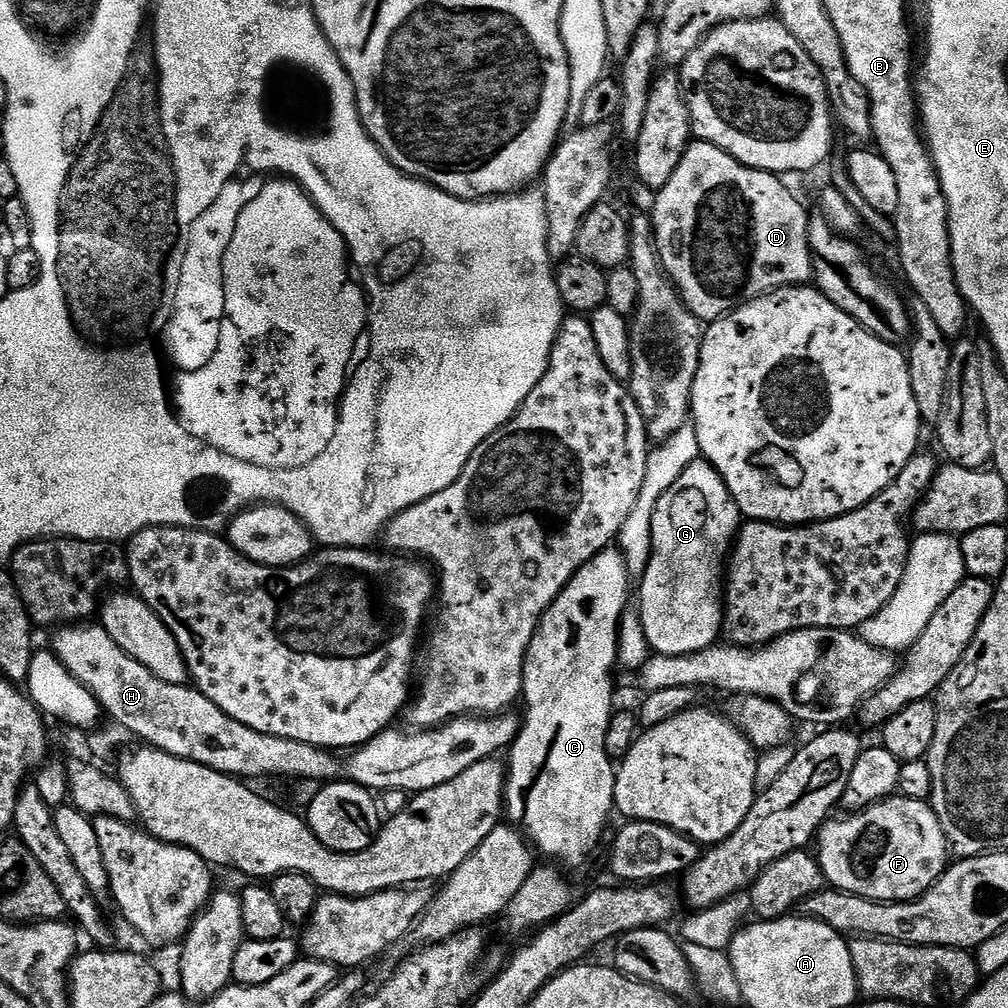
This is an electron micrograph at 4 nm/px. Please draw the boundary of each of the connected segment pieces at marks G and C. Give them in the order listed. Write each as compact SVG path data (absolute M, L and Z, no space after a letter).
M703 458L696 460L690 466L686 466L686 470L682 470L678 482L674 482L674 486L670 486L670 490L666 490L666 494L662 494L662 498L652 515L652 557L646 566L644 575L639 577L638 580L638 584L640 584L638 615L642 630L648 639L648 647L653 653L661 656L685 656L686 654L694 654L698 650L713 647L721 639L724 626L724 598L726 595L726 557L734 547L736 534L740 531L741 523L740 508L734 502L726 482L716 473L714 466Z
M609 546L603 552L599 552L586 566L582 566L570 578L570 582L558 594L558 598L544 611L540 625L536 627L536 637L530 642L528 653L524 655L524 690L522 693L522 705L524 704L524 720L519 721L515 740L510 745L510 751L506 759L506 783L502 788L502 800L506 805L506 816L513 825L518 826L519 831L530 841L531 847L537 853L549 856L557 865L569 864L576 868L596 846L604 827L608 824L608 815L614 812L614 786L616 785L616 768L612 757L606 754L604 735L608 724L612 721L614 705L612 705L612 667L618 664L618 635L620 632L620 619L624 616L628 604L628 567L619 547Z

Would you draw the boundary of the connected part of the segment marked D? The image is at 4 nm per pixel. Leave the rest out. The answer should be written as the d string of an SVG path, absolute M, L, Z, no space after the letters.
M693 139L670 182L656 192L650 219L660 267L676 285L685 306L700 321L711 322L727 316L741 297L753 300L779 288L807 285L813 279L808 249L810 213L780 180L783 179L779 175L739 164L718 146Z

